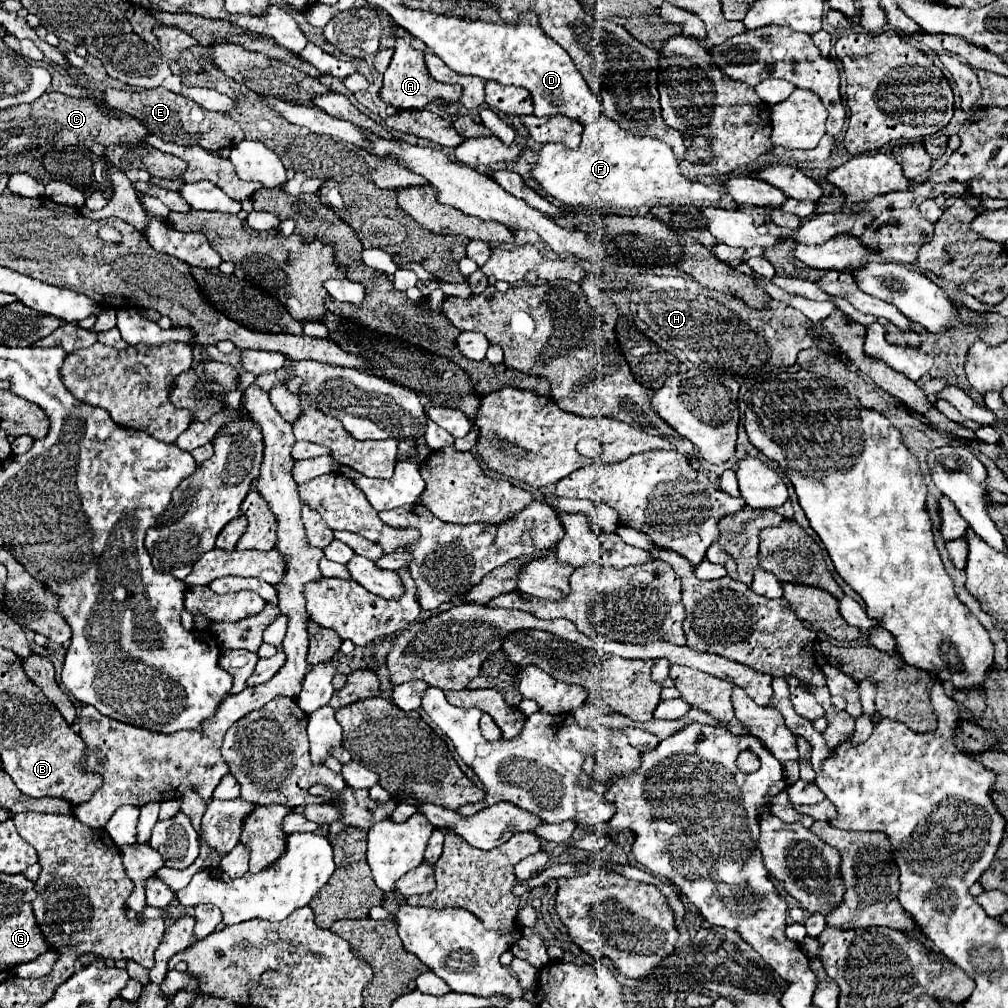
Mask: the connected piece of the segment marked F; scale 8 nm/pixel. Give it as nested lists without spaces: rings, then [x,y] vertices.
[[[601,113],[591,125],[585,125],[583,141],[579,149],[567,149],[559,143],[547,143],[539,151],[537,163],[531,167],[531,177],[543,187],[547,195],[561,201],[567,207],[573,209],[601,209],[601,207],[617,207],[635,211],[643,205],[657,205],[663,201],[663,205],[669,205],[673,201],[685,201],[685,203],[713,203],[721,199],[721,193],[707,187],[699,181],[689,181],[679,173],[679,163],[669,149],[659,139],[647,137],[647,135],[633,135],[619,125],[615,125],[613,119],[609,119],[605,113]]]

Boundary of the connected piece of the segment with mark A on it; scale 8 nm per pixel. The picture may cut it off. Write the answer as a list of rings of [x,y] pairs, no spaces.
[[[397,37],[395,55],[391,59],[391,65],[387,67],[387,71],[383,75],[383,87],[381,87],[381,93],[379,93],[379,97],[385,103],[389,103],[397,109],[419,109],[419,107],[425,107],[427,103],[431,103],[435,97],[441,97],[447,103],[455,103],[455,101],[459,101],[461,91],[463,91],[461,85],[447,85],[447,83],[435,81],[427,73],[427,67],[423,63],[423,53],[413,49],[409,41]]]

